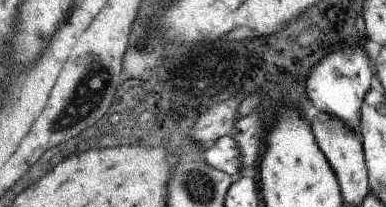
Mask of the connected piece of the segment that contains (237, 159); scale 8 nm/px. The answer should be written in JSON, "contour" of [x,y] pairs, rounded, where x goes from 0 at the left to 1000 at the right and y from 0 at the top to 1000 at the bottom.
{"contour":[[[575,657],[528,720],[528,778],[554,816],[596,841],[606,860],[624,850],[627,744],[617,686],[596,657]]]}

